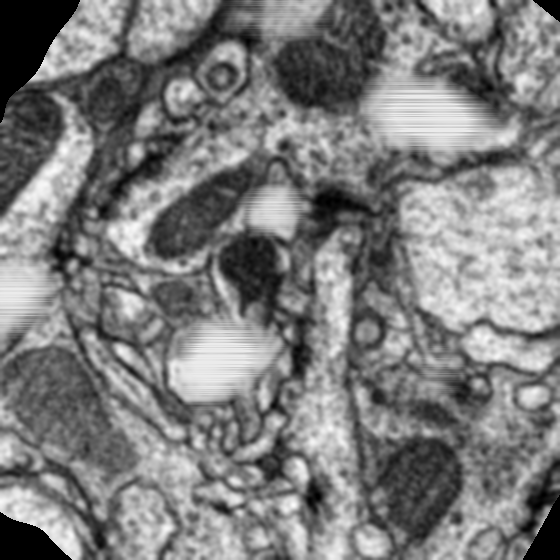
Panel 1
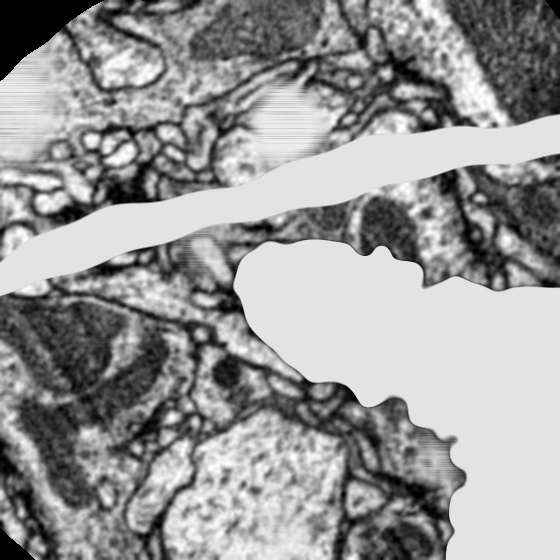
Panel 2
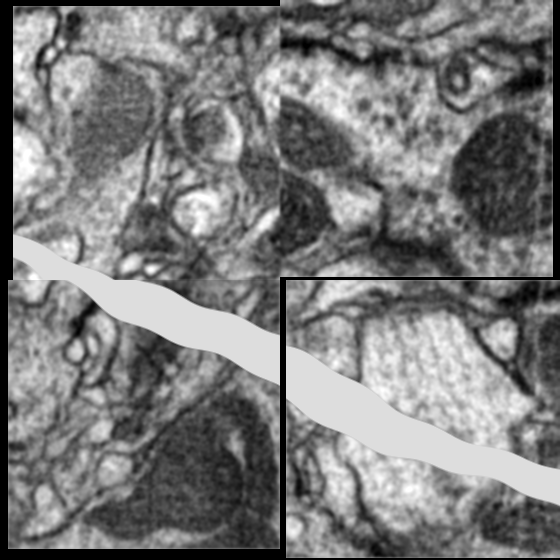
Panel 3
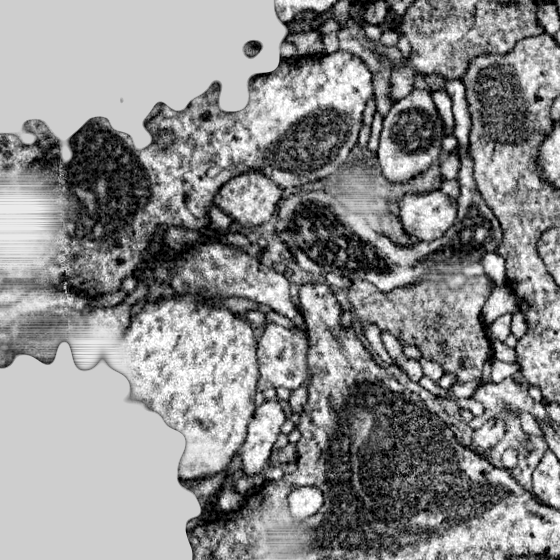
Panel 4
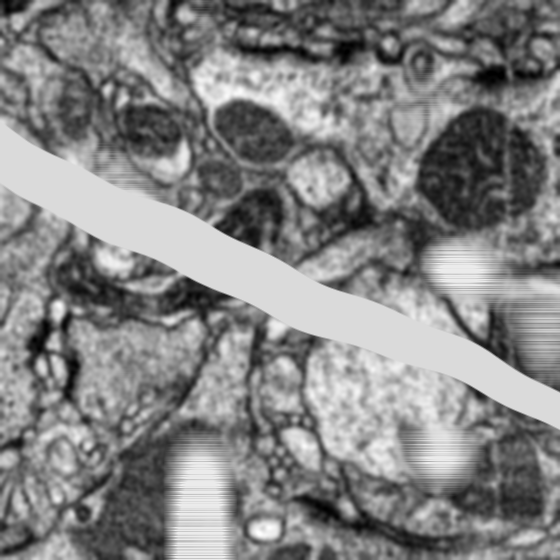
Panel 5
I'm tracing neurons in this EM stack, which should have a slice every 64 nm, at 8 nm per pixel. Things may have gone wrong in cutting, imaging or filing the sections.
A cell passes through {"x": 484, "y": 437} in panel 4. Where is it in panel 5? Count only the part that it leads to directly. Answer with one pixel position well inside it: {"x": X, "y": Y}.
{"x": 62, "y": 458}

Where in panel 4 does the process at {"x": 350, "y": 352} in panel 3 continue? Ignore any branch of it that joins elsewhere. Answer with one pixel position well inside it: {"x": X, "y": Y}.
{"x": 281, "y": 355}

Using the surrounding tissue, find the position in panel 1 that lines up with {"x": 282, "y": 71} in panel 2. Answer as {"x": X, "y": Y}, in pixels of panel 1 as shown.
{"x": 102, "y": 364}

